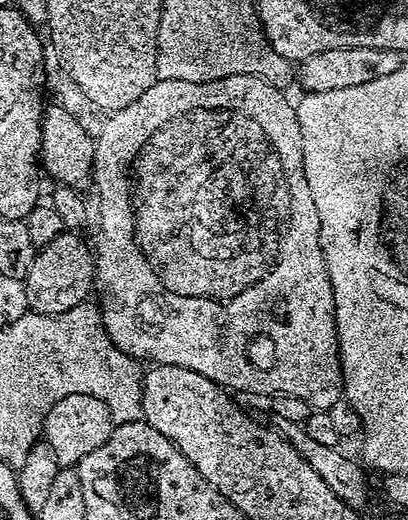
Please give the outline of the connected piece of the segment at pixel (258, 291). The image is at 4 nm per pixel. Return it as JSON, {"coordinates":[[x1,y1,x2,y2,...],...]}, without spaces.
{"coordinates":[[237,76,219,78,211,82,179,82,178,80,156,80,144,94,135,98,131,106,123,106,123,110,110,112,104,117,95,136,95,158,93,159,92,183,97,183,97,200,101,203,101,233,95,244,95,292,101,295,99,307,101,321,115,346,123,354,134,356,136,360,148,362,150,365,166,364,167,366,183,366,195,370,195,374,203,374,203,378,211,378,226,390,250,392,253,396,268,398,275,393,295,394,295,398,303,398,315,410,333,410,343,400,345,387,341,377,341,355,337,349,337,327,335,326,335,294,331,290,331,278,327,274,327,262,321,249,321,227,319,226,319,210,315,210,315,198,311,198,311,186,307,186,305,167,303,166,303,138,301,137,301,118,296,107,289,105,286,93,282,89,269,85,258,77]]}

